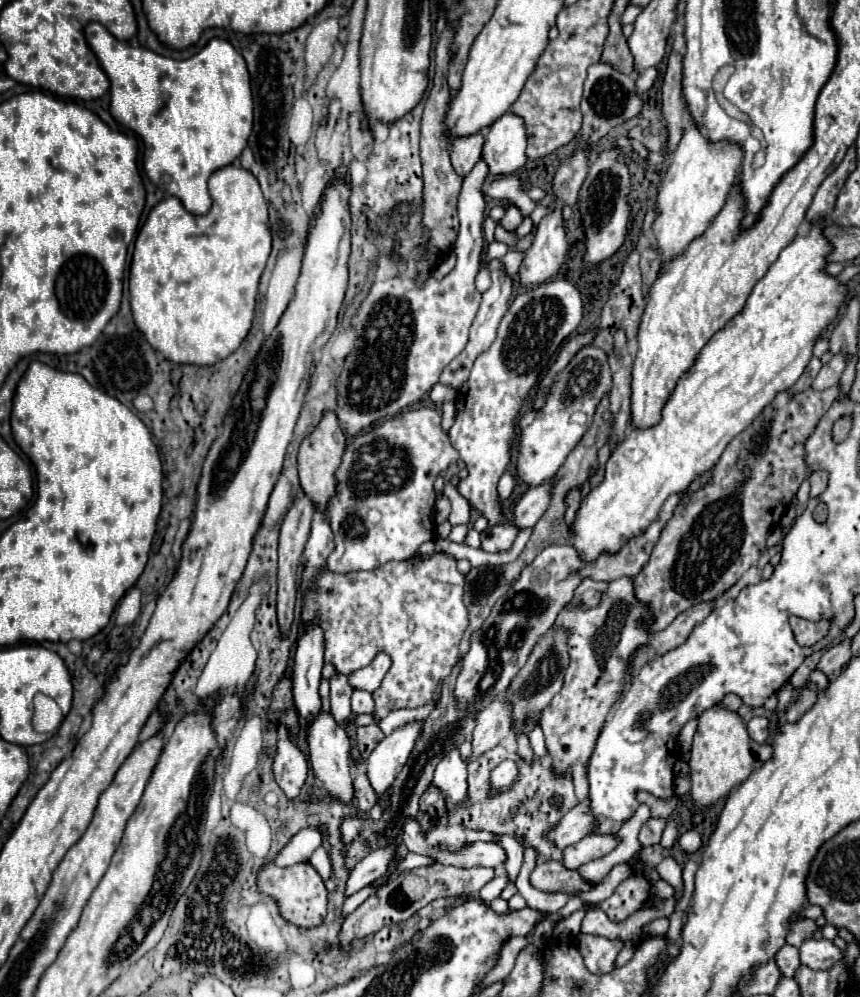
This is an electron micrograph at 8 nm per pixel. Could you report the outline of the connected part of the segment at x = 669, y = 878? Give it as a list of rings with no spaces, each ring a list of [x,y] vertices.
[[[664,858],[658,866],[656,866],[656,872],[662,880],[666,880],[668,884],[674,886],[676,894],[674,894],[674,900],[680,900],[682,898],[682,892],[684,892],[684,882],[682,882],[682,866],[672,858]]]

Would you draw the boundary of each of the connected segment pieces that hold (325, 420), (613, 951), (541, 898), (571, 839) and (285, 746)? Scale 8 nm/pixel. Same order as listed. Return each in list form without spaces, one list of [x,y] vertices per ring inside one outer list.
[[[324,412],[322,420],[318,422],[318,426],[300,444],[300,452],[298,452],[300,484],[302,484],[304,492],[308,492],[310,500],[314,504],[324,504],[324,510],[328,508],[330,498],[334,496],[334,490],[336,490],[334,472],[340,466],[340,456],[344,454],[344,446],[346,446],[346,436],[340,430],[334,412]]]
[[[580,934],[577,937],[577,948],[588,970],[593,974],[601,975],[614,970],[616,956],[624,948],[624,942],[610,940],[604,936]]]
[[[524,848],[524,864],[522,864],[518,880],[516,880],[518,894],[526,900],[528,908],[536,908],[540,912],[556,912],[556,910],[560,910],[568,902],[570,896],[564,896],[562,892],[558,892],[558,894],[536,892],[536,888],[532,888],[530,882],[528,882],[528,876],[530,876],[532,868],[534,868],[534,864],[532,864],[532,852],[528,852],[528,848]]]
[[[582,800],[546,832],[546,840],[562,850],[582,840],[590,830],[592,830],[592,816],[588,816],[588,800]]]
[[[286,736],[280,738],[278,752],[274,758],[274,774],[276,774],[276,782],[290,800],[300,794],[300,788],[306,780],[306,772],[308,772],[308,762],[294,744],[294,740]]]

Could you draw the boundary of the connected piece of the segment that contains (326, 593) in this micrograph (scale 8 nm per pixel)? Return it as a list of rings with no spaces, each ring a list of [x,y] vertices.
[[[436,554],[428,560],[410,558],[404,562],[388,562],[370,572],[350,572],[334,574],[324,570],[320,584],[314,592],[304,594],[302,620],[308,622],[318,616],[320,625],[326,634],[326,652],[324,662],[334,664],[338,672],[346,676],[358,668],[368,666],[378,652],[386,652],[392,658],[392,666],[382,680],[382,686],[372,695],[375,711],[374,722],[386,718],[392,710],[414,709],[432,702],[436,688],[452,668],[458,664],[458,644],[468,626],[468,608],[464,604],[464,574],[458,572],[456,560],[444,554]]]

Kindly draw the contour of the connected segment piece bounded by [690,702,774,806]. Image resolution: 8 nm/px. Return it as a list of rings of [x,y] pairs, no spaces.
[[[722,702],[714,704],[712,708],[704,710],[698,716],[698,730],[692,742],[692,758],[690,758],[690,772],[692,772],[692,798],[698,806],[710,806],[718,798],[726,796],[732,788],[740,786],[754,770],[758,770],[766,760],[772,758],[772,744],[758,744],[754,742],[748,732],[744,720],[738,712],[732,712],[722,706]]]

